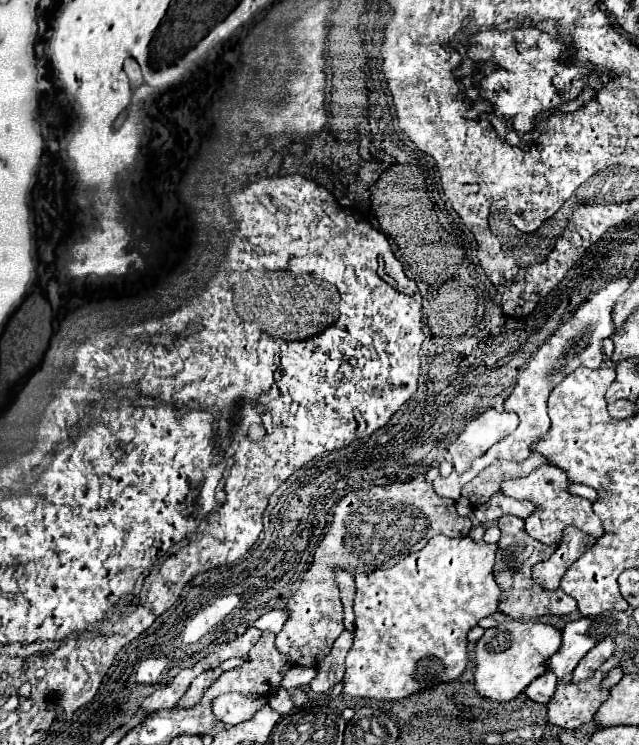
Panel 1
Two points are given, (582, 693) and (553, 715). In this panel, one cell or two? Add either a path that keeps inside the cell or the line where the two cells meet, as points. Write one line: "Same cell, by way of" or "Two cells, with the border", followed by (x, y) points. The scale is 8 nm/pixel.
Same cell, by way of (568, 709)

